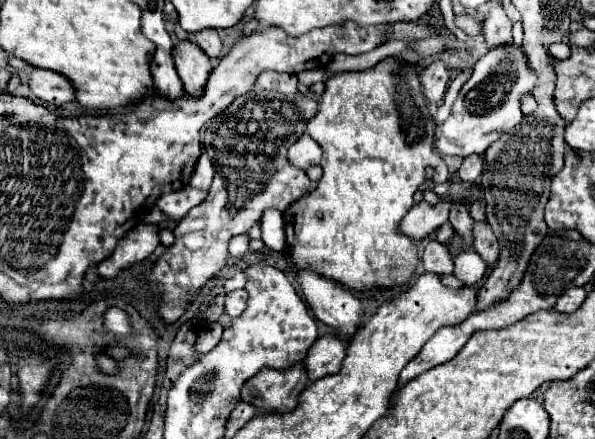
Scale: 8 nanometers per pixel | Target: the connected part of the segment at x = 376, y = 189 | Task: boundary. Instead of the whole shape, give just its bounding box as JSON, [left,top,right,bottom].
[287,59,449,291]

